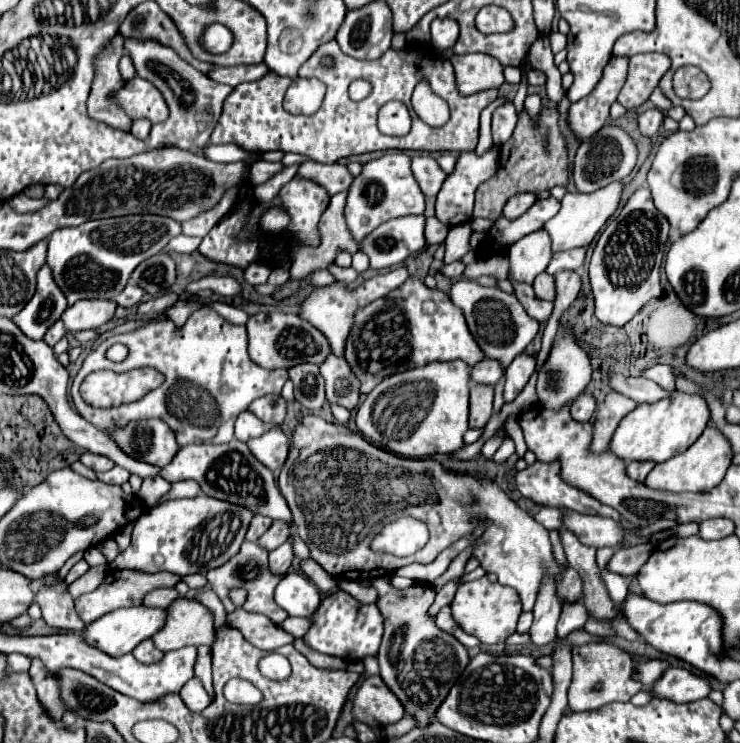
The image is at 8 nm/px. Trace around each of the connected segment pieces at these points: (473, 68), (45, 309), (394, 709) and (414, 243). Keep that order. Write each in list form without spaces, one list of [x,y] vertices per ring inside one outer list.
[[[482,53],[452,55],[452,65],[454,65],[460,93],[470,95],[482,89],[500,87],[504,83],[502,65],[494,57],[488,57]]]
[[[44,265],[38,271],[38,285],[34,297],[26,303],[26,307],[14,317],[14,323],[32,339],[42,339],[46,329],[60,319],[66,309],[66,297],[62,289],[56,285],[50,265]]]
[[[366,677],[354,699],[354,720],[361,717],[374,717],[374,721],[364,721],[368,725],[386,726],[404,717],[404,707],[398,697],[386,687],[382,677]]]
[[[406,215],[374,229],[360,249],[370,257],[370,267],[386,269],[402,265],[412,253],[424,249],[424,215]]]

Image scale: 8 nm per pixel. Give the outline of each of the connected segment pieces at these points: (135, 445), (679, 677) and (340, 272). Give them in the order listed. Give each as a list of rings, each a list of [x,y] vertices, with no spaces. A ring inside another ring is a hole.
[[[162,419],[134,421],[126,425],[126,429],[118,429],[114,441],[118,441],[118,447],[126,449],[130,457],[158,467],[166,467],[180,449],[174,431]]]
[[[672,667],[668,669],[662,679],[652,687],[656,697],[670,697],[678,703],[688,703],[696,699],[704,699],[710,695],[712,685],[706,675],[696,675],[688,669]]]
[[[335,263],[331,264],[327,269],[339,281],[344,281],[347,285],[353,283],[358,273],[350,266],[348,268],[341,268]]]

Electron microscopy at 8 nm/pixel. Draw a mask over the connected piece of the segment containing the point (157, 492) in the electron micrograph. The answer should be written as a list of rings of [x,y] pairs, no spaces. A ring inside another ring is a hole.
[[[148,477],[148,479],[144,479],[142,489],[140,489],[140,493],[136,497],[140,499],[140,503],[144,507],[152,507],[162,497],[166,497],[170,493],[170,487],[172,487],[172,483],[162,479],[162,477]]]

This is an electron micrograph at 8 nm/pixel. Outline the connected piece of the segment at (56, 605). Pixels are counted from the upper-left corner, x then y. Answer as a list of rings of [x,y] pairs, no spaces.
[[[48,573],[34,583],[36,603],[42,607],[42,617],[50,627],[82,631],[84,623],[74,609],[74,599],[68,593],[68,585],[58,573]]]

